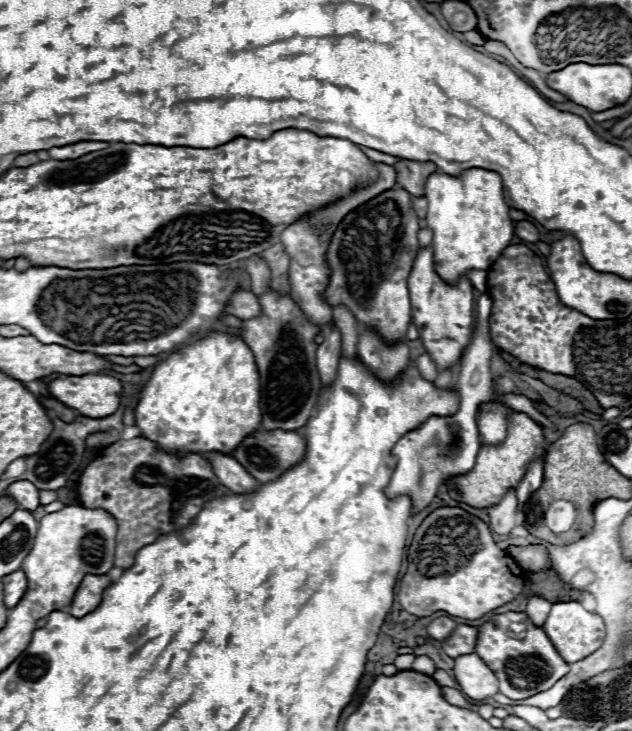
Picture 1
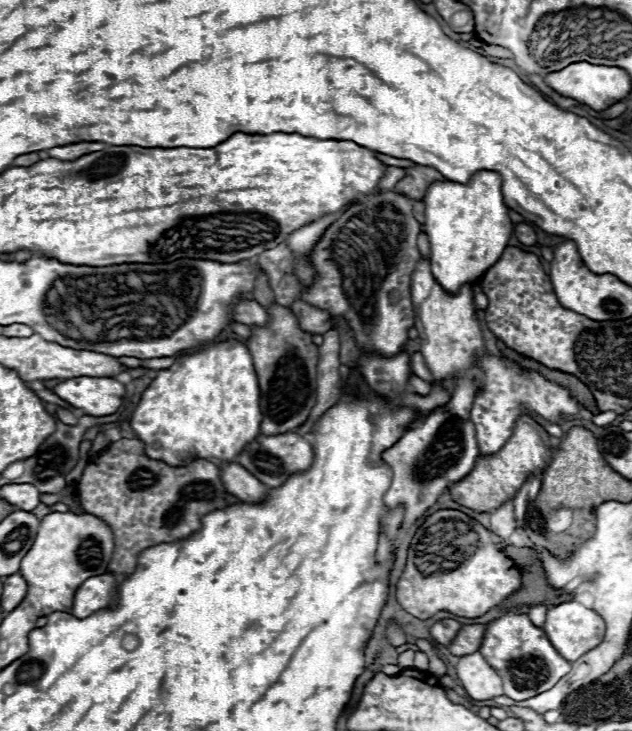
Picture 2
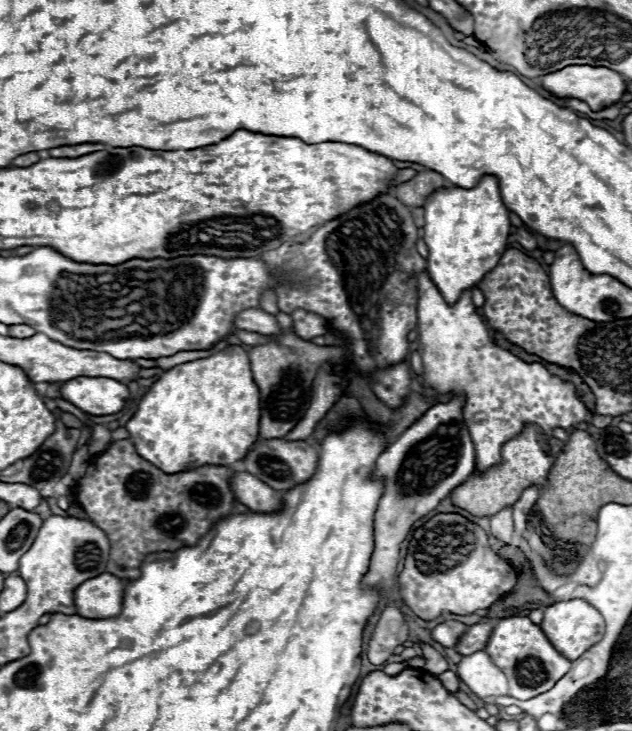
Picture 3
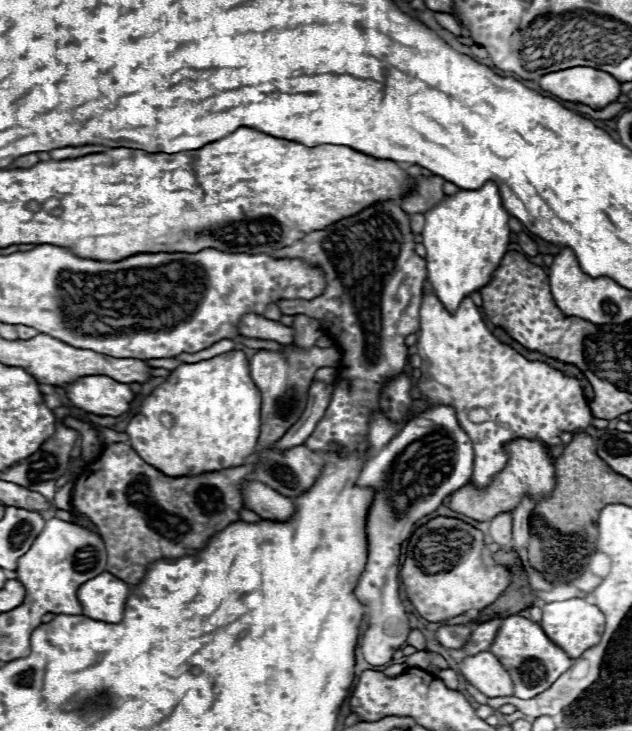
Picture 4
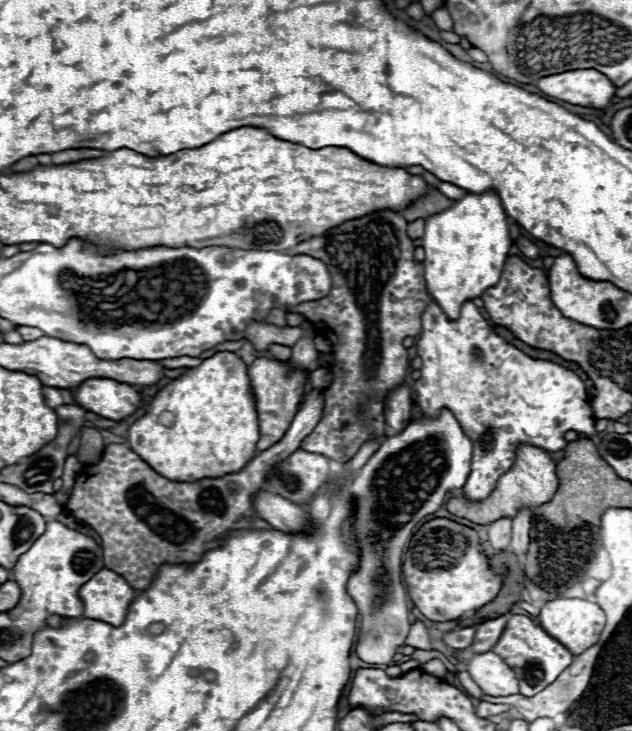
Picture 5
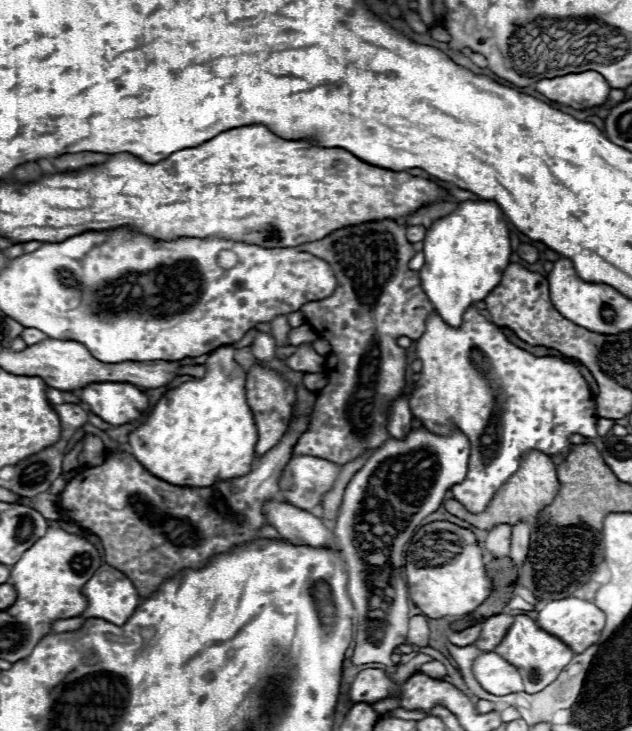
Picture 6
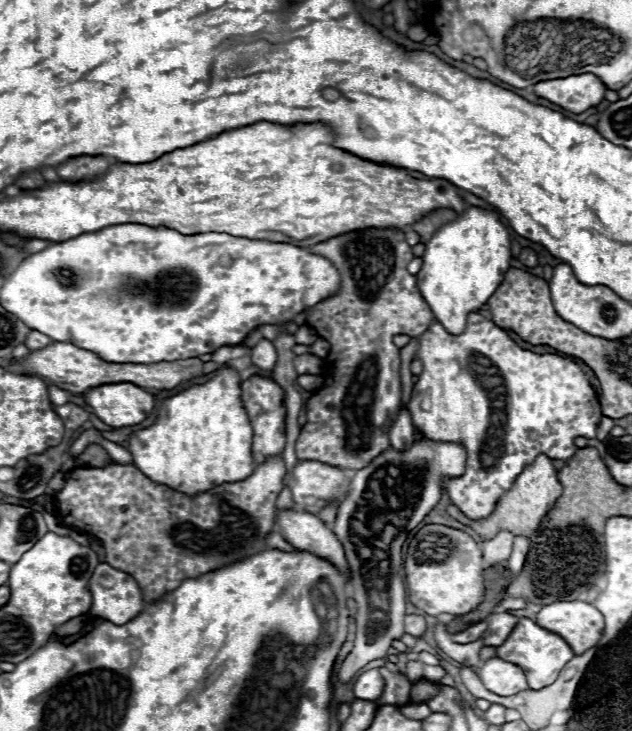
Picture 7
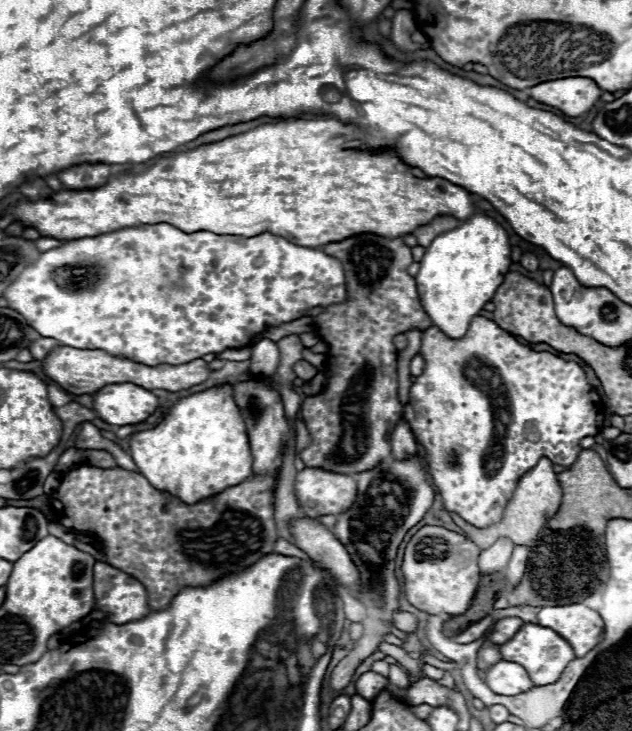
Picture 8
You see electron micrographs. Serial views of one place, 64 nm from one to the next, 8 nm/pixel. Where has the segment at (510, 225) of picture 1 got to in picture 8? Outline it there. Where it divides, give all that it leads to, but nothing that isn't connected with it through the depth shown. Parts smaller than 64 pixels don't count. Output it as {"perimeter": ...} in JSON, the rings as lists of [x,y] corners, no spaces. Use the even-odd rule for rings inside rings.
{"perimeter":[[[474,214],[456,230],[434,238],[420,260],[420,272],[416,276],[416,290],[432,326],[440,328],[452,340],[464,338],[472,318],[480,314],[504,282],[510,264],[508,234],[484,214]]]}

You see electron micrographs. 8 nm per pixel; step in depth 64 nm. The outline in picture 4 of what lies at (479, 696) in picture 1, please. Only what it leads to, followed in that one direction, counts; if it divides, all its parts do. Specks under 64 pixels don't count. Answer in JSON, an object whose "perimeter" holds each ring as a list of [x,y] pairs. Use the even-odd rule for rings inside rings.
{"perimeter":[[[478,652],[464,658],[458,672],[488,698],[514,694],[514,682],[508,670],[504,670],[500,660],[492,652]]]}

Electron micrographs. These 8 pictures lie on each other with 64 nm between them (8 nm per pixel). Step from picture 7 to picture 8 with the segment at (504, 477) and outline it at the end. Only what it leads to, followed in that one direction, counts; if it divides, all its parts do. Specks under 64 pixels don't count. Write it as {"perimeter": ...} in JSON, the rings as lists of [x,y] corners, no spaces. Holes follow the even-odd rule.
{"perimeter":[[[474,316],[466,336],[460,340],[452,340],[436,326],[430,326],[422,336],[420,354],[426,366],[410,386],[410,400],[404,404],[402,418],[428,456],[430,482],[442,496],[444,510],[458,514],[476,528],[488,528],[502,520],[502,512],[518,480],[532,470],[540,458],[548,458],[552,464],[564,468],[572,466],[582,450],[580,440],[598,434],[604,424],[604,404],[588,384],[582,366],[550,352],[530,350],[484,316]],[[452,458],[456,458],[456,466],[450,464]]]}

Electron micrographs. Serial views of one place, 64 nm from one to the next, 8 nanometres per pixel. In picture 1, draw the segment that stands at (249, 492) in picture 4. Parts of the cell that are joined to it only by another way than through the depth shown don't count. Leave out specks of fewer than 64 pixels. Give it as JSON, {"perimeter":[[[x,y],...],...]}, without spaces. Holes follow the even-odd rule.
{"perimeter":[[[212,452],[210,462],[220,484],[224,484],[234,494],[248,494],[248,490],[256,490],[256,486],[260,486],[260,482],[254,476],[250,476],[244,470],[244,466],[236,462],[232,456]]]}

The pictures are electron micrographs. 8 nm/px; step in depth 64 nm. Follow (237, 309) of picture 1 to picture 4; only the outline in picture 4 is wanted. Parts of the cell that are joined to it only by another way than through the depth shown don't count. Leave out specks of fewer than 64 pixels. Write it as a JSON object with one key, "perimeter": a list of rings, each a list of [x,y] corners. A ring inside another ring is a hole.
{"perimeter":[[[246,314],[240,320],[240,334],[246,338],[258,340],[274,340],[278,344],[292,344],[294,342],[294,328],[284,326],[280,322],[266,320],[256,314]]]}

